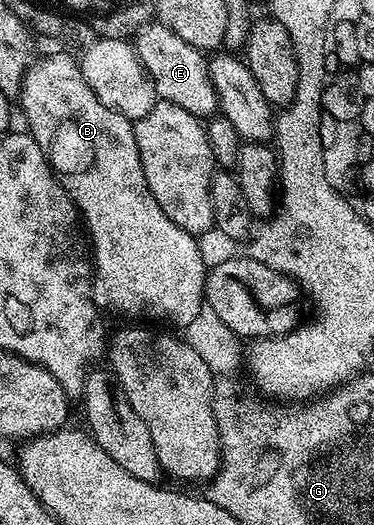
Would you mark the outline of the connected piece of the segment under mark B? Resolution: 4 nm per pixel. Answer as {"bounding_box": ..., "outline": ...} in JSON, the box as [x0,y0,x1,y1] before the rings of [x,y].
{"bounding_box":[17,56,208,326],"outline":[[[67,56],[36,59],[23,77],[17,99],[23,107],[30,136],[38,142],[52,169],[61,177],[63,189],[70,192],[85,225],[89,252],[93,257],[91,300],[96,309],[104,313],[120,312],[123,316],[168,320],[179,326],[193,322],[205,306],[208,269],[201,258],[198,239],[173,223],[153,198],[145,182],[134,123],[102,104],[85,82],[82,67]]]}

